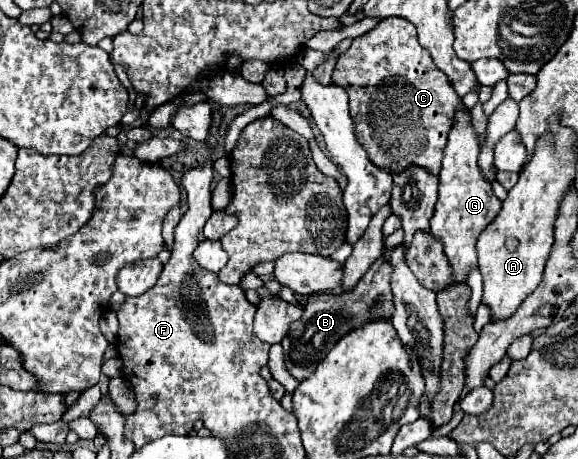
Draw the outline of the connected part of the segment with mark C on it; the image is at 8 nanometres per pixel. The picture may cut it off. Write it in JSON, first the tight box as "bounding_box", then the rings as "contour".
{"bounding_box":[333,19,469,175],"contour":[[[383,19],[375,29],[355,37],[353,45],[337,59],[333,83],[341,85],[349,95],[357,141],[373,165],[387,169],[391,175],[411,165],[427,167],[431,175],[439,173],[455,113],[469,109],[451,91],[429,51],[419,45],[415,27],[407,19]]]}

